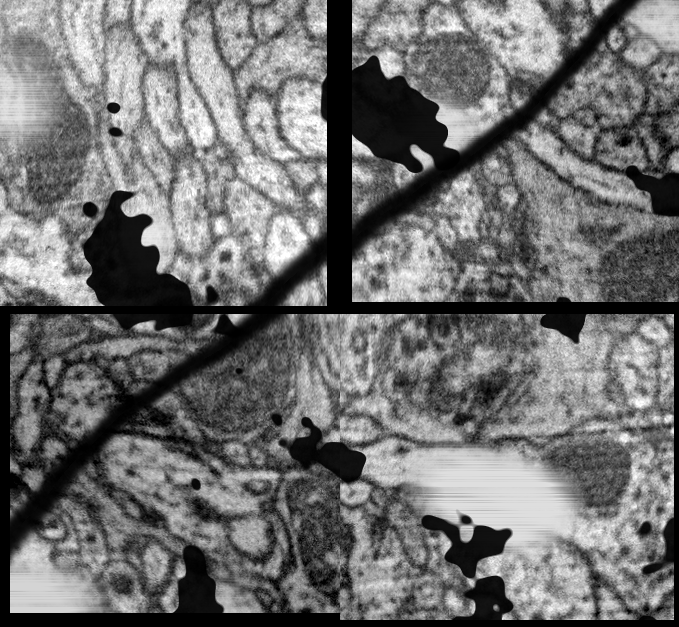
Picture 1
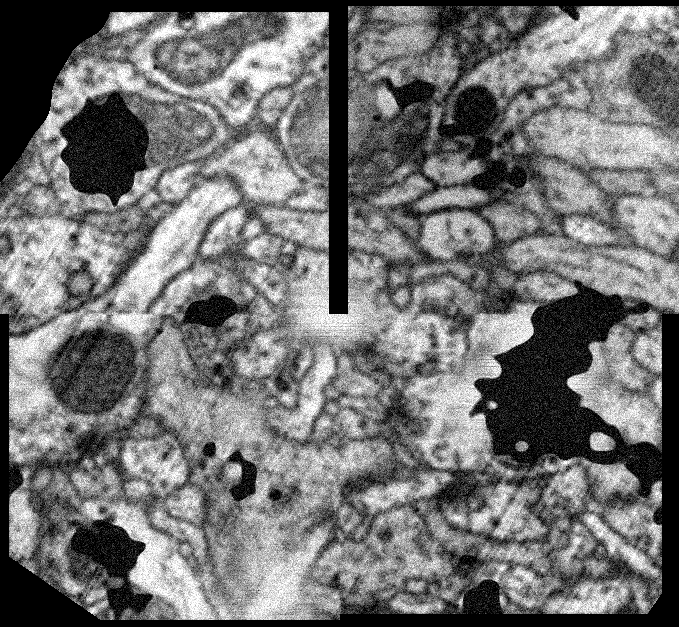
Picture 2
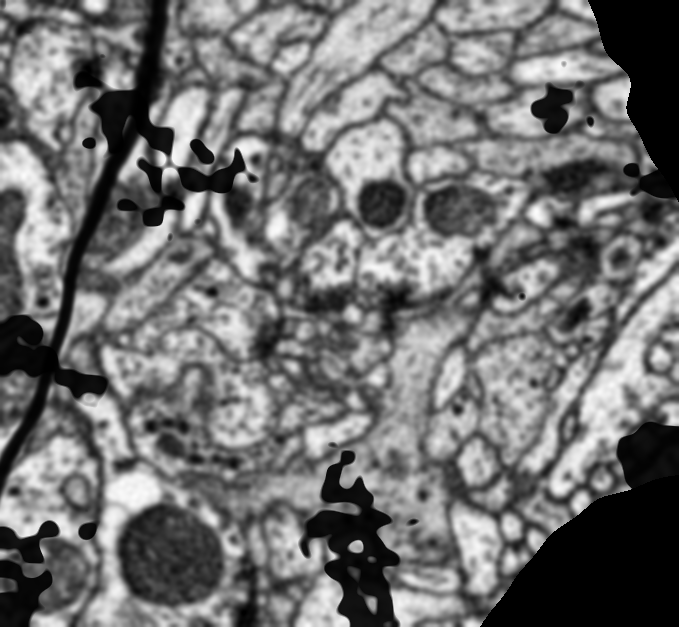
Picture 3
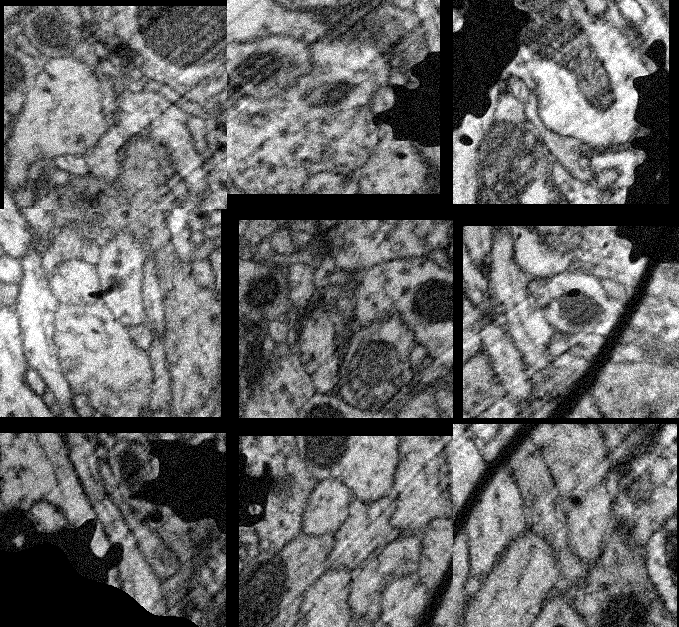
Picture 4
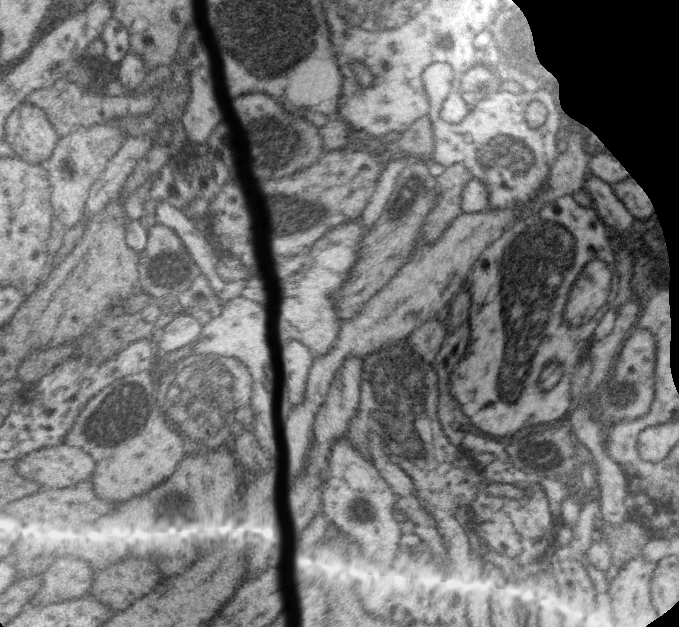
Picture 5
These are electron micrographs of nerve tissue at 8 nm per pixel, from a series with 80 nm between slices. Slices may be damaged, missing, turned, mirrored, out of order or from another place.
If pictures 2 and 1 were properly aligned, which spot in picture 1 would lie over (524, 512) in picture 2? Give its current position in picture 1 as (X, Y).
(514, 23)

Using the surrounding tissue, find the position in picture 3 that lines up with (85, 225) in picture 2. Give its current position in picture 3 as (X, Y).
(25, 456)

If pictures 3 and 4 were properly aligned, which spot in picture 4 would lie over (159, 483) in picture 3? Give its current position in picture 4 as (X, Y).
(232, 37)

